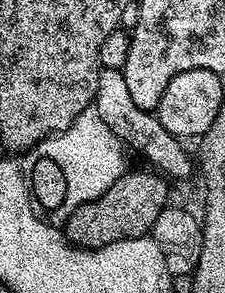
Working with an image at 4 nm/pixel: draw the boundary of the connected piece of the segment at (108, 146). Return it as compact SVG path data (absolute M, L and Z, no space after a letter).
M93 106L85 108L68 126L68 130L58 132L54 136L49 136L46 140L40 141L32 149L35 157L47 156L64 170L64 182L68 182L68 194L64 194L64 202L61 206L63 213L75 212L84 202L92 202L100 198L117 180L127 171L124 145L112 130L108 130L108 122L100 118L98 111Z

